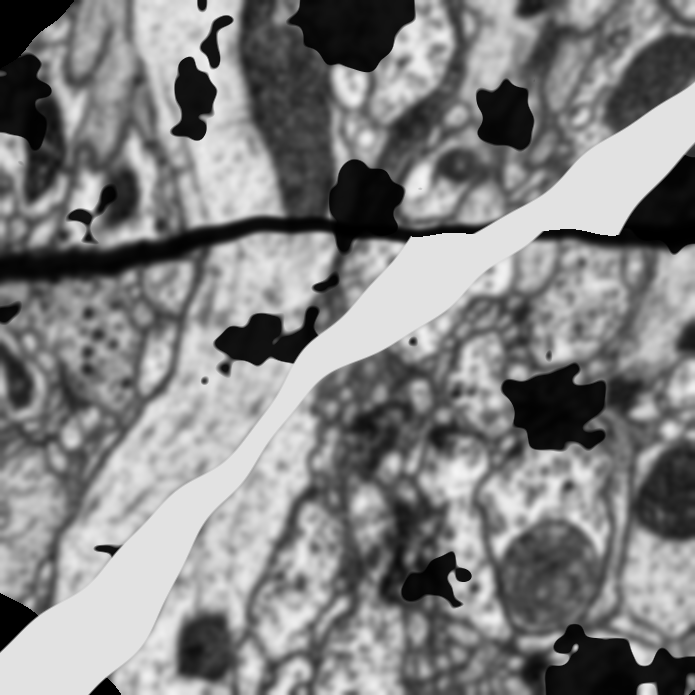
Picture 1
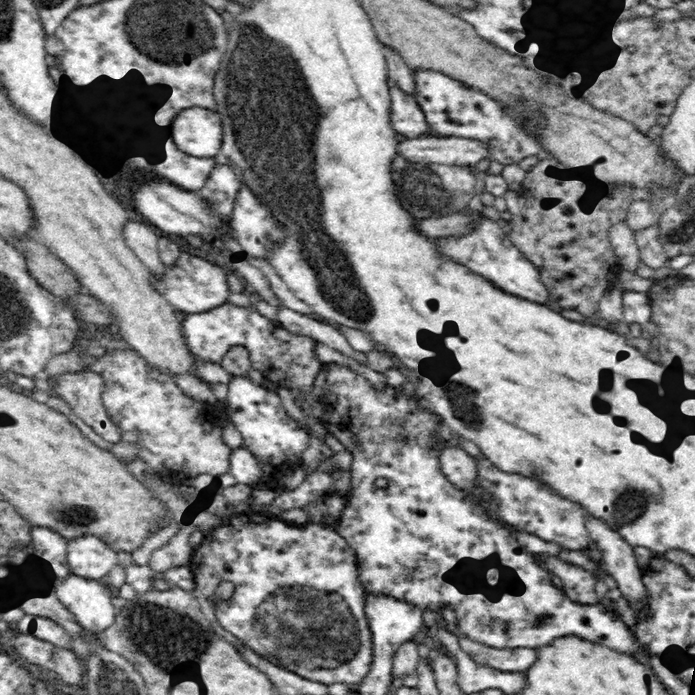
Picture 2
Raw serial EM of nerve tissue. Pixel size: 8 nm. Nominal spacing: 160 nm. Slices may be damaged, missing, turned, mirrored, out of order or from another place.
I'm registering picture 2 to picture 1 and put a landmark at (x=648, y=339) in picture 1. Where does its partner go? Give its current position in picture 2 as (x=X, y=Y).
(x=102, y=495)

